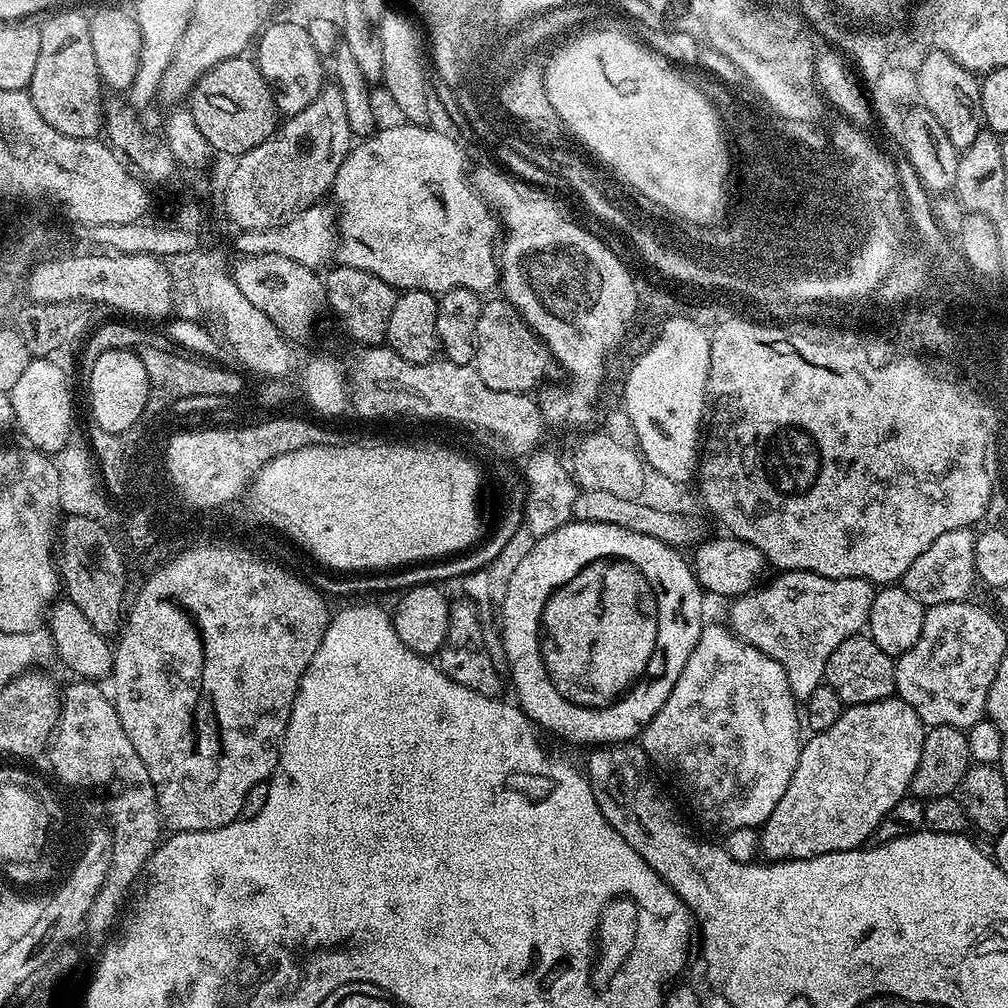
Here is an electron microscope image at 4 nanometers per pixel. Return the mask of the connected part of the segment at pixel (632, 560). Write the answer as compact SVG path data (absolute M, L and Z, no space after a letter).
M572 520L535 541L526 558L522 559L516 571L510 574L505 592L498 604L498 627L508 659L506 672L507 675L508 673L512 675L512 684L516 687L514 700L532 719L533 724L539 726L545 733L553 732L554 735L561 736L572 744L588 744L587 746L632 742L641 735L643 728L654 718L654 714L662 710L666 698L670 698L670 690L674 690L674 682L678 682L678 674L682 674L682 666L686 666L700 637L700 629L706 623L704 617L706 593L696 580L691 563L680 556L683 555L677 549L658 542L658 538L634 534L634 530L622 530L622 526L610 526L602 522Z

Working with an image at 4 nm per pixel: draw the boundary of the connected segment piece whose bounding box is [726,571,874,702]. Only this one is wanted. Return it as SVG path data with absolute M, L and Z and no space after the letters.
M781 571L769 584L761 583L744 596L735 597L729 603L732 605L728 608L726 624L741 640L777 660L782 670L786 670L796 701L807 702L810 694L825 683L824 671L830 654L834 654L846 638L857 635L867 625L873 595L874 585L862 578L826 578L813 572Z

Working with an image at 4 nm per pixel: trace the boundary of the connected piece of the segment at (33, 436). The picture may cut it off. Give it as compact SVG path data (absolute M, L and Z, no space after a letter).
M32 358L22 373L22 378L12 387L12 414L15 423L20 423L24 436L31 447L45 453L55 454L62 450L73 435L72 392L68 389L68 376L55 364L54 359Z

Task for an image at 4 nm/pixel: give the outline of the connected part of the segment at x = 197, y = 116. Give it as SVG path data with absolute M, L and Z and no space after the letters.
M248 56L226 59L207 71L192 89L188 107L208 146L230 158L268 141L280 122L273 87Z

